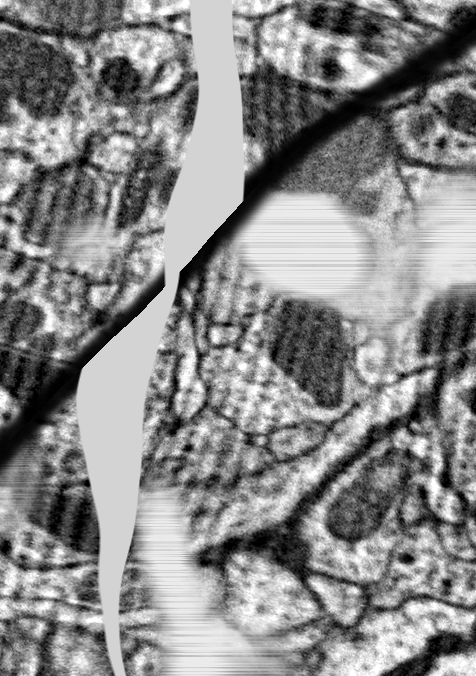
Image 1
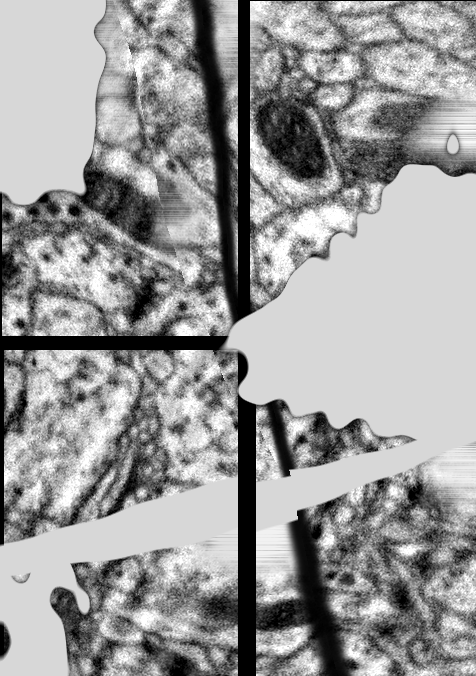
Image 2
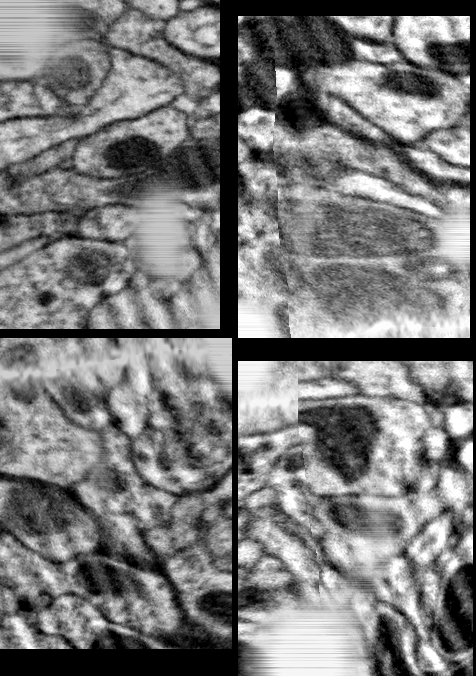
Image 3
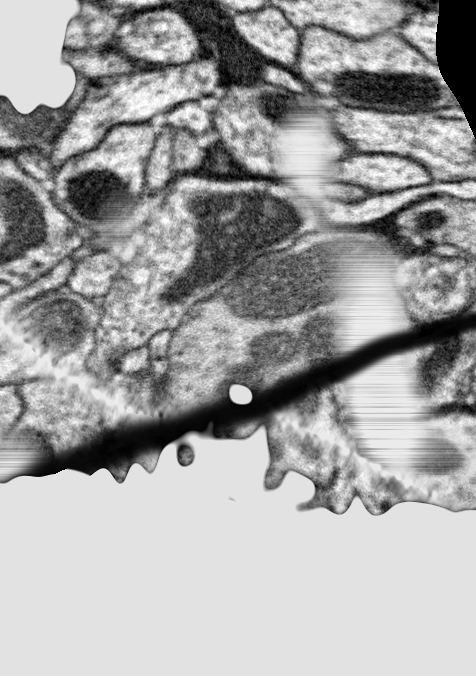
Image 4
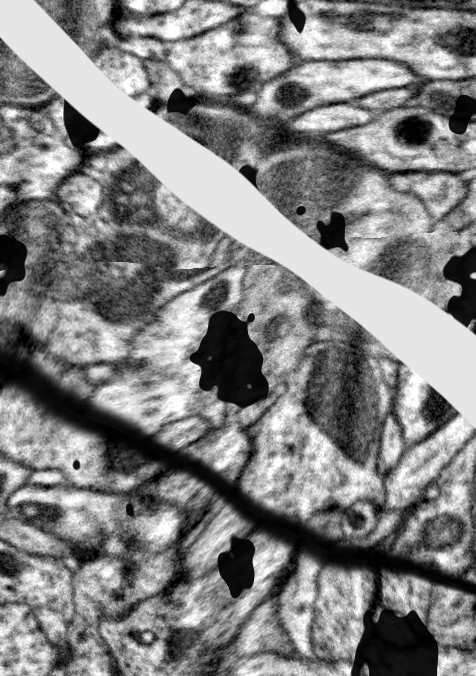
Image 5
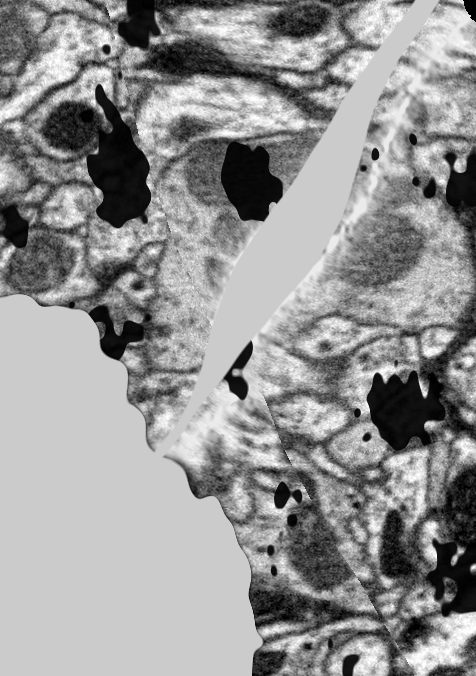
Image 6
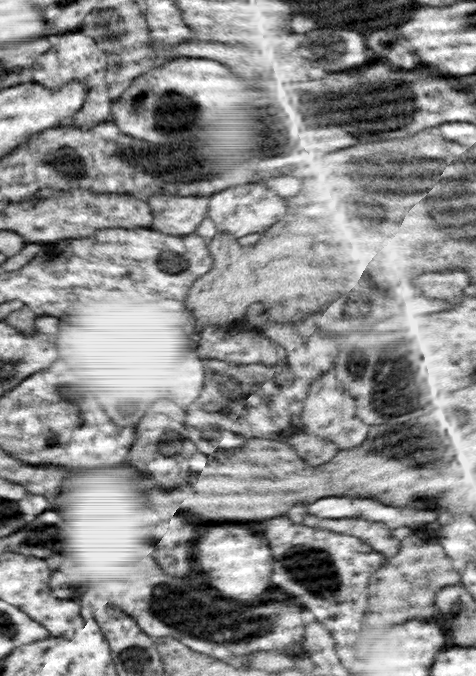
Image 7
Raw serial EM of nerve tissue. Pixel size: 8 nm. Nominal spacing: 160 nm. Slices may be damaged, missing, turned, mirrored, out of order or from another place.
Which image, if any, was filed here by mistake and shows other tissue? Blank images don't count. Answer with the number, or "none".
2

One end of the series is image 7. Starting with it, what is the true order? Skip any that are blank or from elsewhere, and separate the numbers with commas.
7, 3, 6, 4, 1, 5

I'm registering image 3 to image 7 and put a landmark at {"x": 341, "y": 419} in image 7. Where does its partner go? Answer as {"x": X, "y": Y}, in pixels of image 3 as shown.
{"x": 274, "y": 521}

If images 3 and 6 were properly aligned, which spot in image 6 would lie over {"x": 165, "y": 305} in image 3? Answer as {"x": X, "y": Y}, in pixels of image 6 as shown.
{"x": 139, "y": 293}

